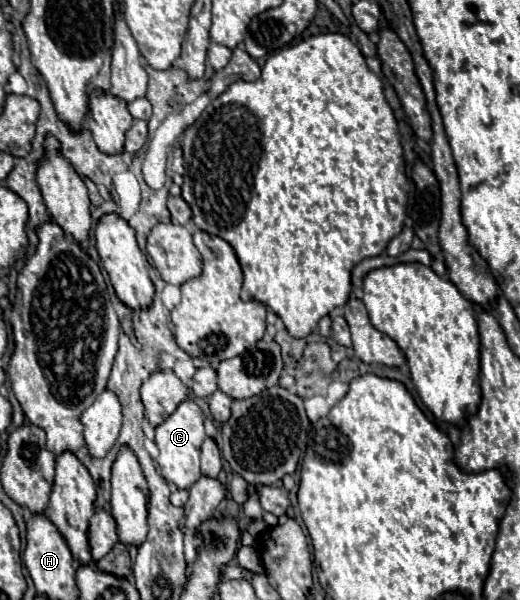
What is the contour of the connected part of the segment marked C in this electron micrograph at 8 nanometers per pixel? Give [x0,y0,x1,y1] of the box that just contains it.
[156,400,206,488]

